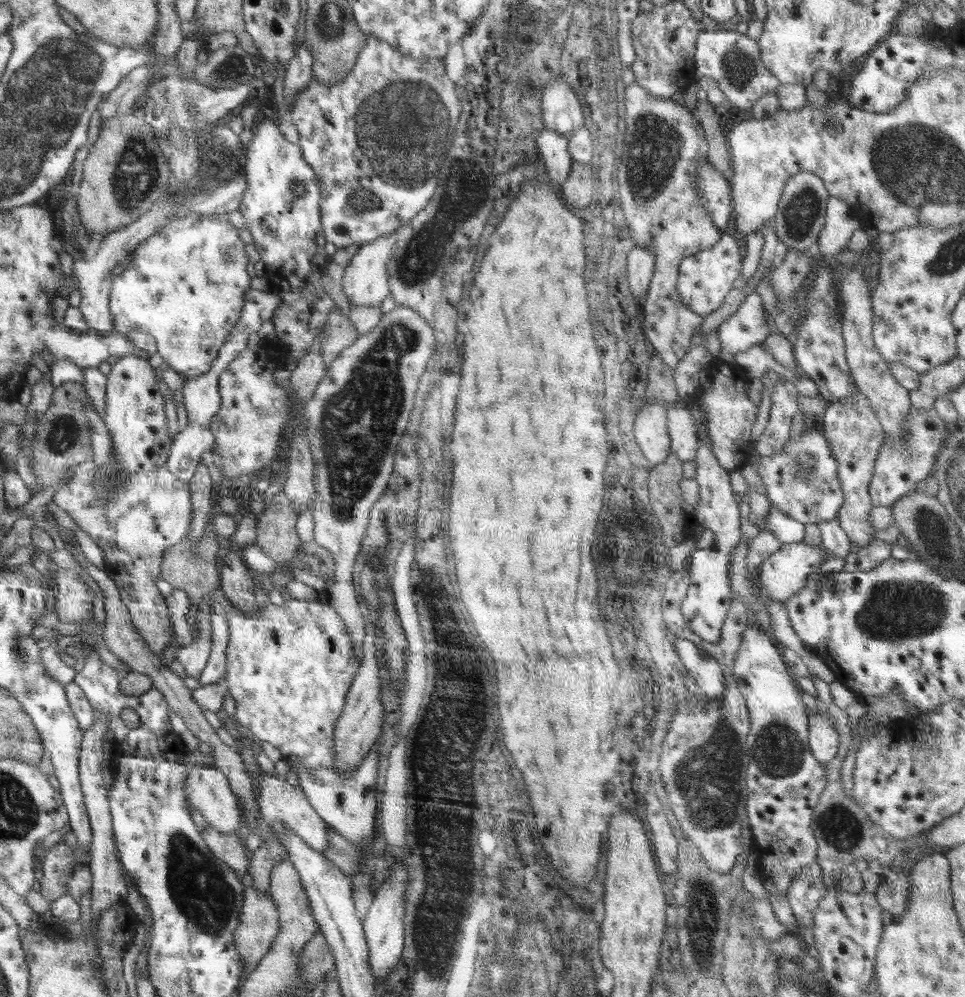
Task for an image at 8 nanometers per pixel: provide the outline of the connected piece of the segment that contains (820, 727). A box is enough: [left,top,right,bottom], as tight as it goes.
[808,711,841,764]

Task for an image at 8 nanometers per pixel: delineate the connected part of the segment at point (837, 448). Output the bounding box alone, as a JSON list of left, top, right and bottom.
[819,391,885,548]

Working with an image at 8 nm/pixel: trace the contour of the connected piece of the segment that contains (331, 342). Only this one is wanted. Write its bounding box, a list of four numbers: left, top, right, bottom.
[321,305,358,368]

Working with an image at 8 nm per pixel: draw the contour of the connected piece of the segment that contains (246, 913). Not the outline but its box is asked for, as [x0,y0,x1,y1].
[233,887,280,978]

